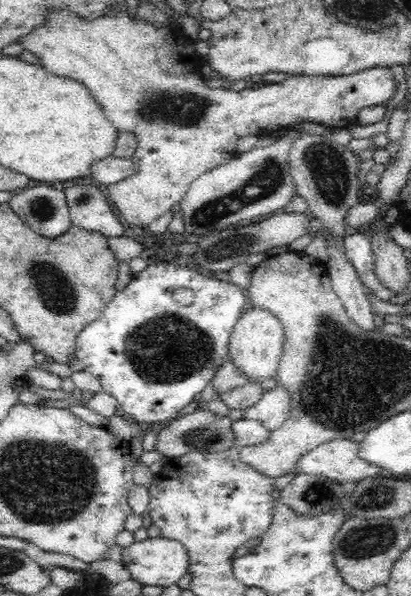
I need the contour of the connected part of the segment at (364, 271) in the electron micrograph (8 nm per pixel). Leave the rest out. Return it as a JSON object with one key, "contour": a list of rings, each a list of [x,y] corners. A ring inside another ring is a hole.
{"contour":[[[362,233],[345,235],[343,246],[365,288],[370,288],[383,301],[393,298],[393,291],[383,287],[373,273],[375,263],[370,237]]]}

